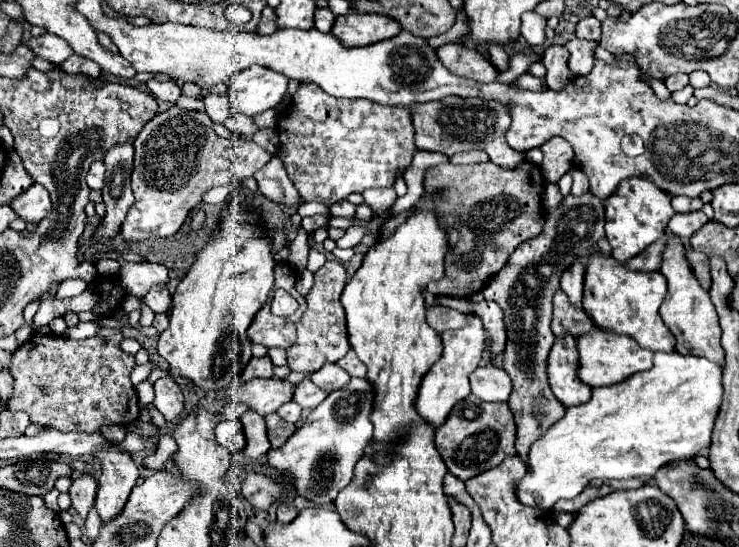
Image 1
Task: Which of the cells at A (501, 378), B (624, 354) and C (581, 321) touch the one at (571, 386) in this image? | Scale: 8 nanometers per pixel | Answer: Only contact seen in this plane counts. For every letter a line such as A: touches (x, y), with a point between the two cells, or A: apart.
A: apart
B: touches (579, 365)
C: touches (567, 335)

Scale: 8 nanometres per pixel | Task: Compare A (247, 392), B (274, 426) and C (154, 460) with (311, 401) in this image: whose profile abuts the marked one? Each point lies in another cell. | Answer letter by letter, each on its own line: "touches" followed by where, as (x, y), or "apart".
A: touches (293, 393)
B: apart
C: apart

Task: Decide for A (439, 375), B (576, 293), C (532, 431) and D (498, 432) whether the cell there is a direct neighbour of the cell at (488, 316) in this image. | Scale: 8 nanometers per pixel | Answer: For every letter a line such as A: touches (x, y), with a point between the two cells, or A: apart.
A: touches (482, 325)
B: apart
C: touches (503, 321)
D: apart

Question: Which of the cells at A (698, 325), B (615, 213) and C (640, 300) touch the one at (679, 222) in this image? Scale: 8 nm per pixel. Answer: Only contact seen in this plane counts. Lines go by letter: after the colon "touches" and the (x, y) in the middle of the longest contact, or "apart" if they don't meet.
A: touches (677, 234)
B: touches (668, 221)
C: apart

